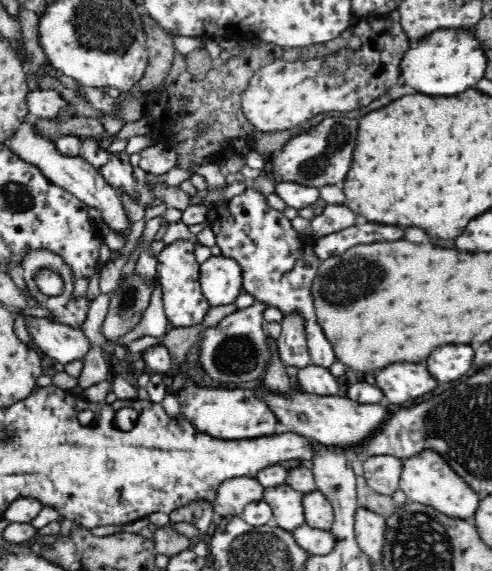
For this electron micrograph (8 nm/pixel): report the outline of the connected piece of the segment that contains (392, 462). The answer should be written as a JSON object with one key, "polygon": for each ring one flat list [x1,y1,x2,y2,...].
{"polygon":[[390,455,363,458,363,477,368,486,381,495,391,496,399,488,403,459]]}

